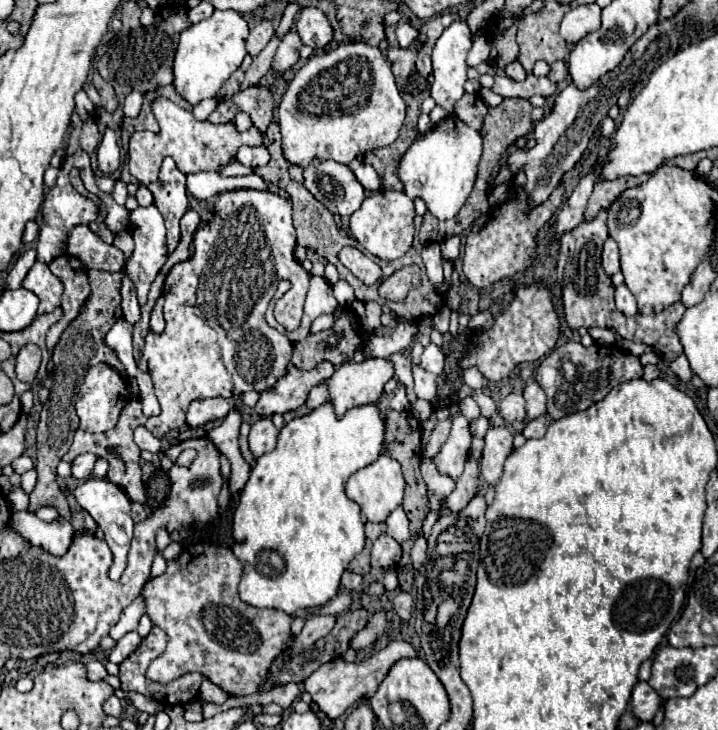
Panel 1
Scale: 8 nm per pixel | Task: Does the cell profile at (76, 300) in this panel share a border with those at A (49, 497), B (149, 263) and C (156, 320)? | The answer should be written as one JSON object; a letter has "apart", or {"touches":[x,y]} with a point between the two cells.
{"A":{"touches":[79,310]},"B":"apart","C":"apart"}

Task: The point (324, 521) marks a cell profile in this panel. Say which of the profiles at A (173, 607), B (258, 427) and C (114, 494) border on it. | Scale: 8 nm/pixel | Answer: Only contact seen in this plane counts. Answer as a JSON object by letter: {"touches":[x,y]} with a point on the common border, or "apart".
{"A":{"touches":[244,601]},"B":{"touches":[272,449]},"C":"apart"}

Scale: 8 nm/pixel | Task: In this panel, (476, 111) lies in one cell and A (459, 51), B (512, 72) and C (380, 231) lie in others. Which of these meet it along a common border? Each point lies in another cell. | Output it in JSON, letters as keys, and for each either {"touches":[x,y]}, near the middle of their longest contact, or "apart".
{"A":{"touches":[456,101]},"B":"apart","C":"apart"}

